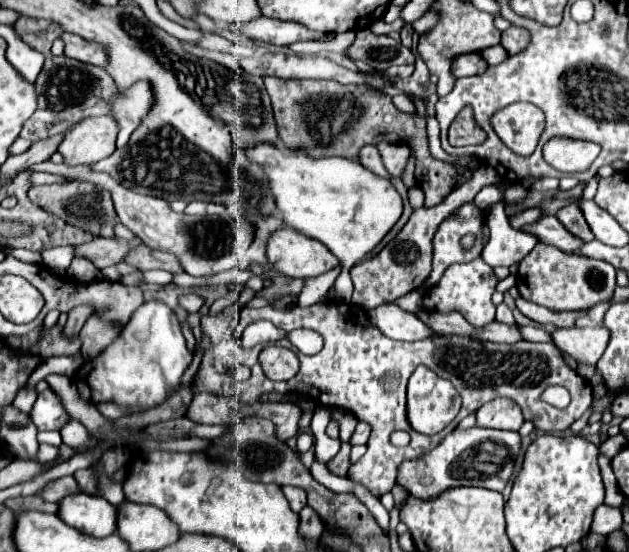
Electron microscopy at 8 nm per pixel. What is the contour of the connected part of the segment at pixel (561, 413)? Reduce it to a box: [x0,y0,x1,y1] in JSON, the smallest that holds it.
[193,300,593,496]

